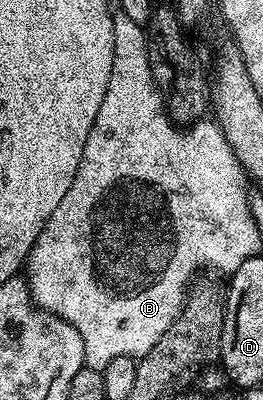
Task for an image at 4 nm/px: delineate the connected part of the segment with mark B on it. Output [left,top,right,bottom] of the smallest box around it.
[28,16,231,370]

